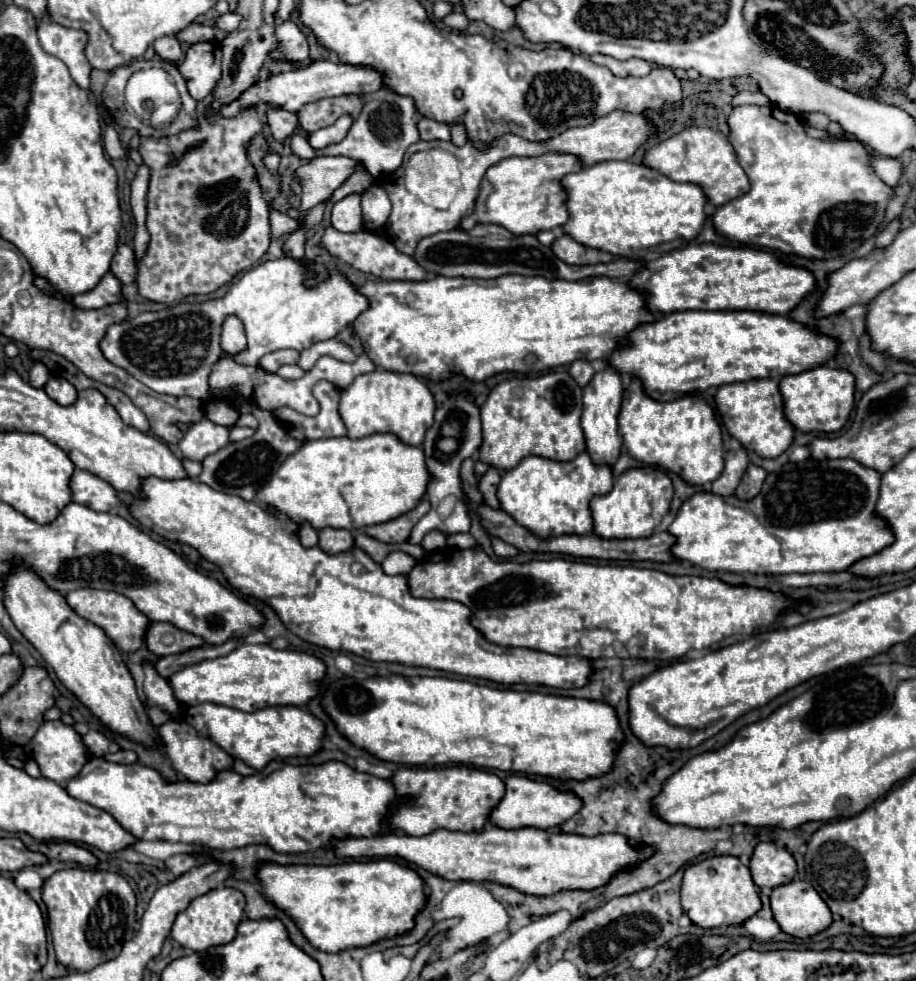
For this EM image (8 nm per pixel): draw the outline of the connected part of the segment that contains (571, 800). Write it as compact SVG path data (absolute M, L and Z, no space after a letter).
M508 776L504 784L506 784L506 792L488 816L488 822L498 828L522 828L522 826L542 828L542 830L556 828L568 818L572 818L582 806L582 802L574 794L560 792L546 782L536 782L526 776Z

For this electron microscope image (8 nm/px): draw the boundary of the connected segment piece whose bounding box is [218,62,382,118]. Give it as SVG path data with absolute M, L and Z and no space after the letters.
M312 62L304 66L302 70L290 70L282 74L270 74L264 80L254 82L250 88L246 88L236 100L230 104L222 104L218 114L222 118L236 118L244 110L266 106L266 108L282 108L288 112L300 110L304 104L328 98L328 96L342 96L342 94L372 94L382 88L382 76L374 68L362 68L362 66L346 66L338 62Z

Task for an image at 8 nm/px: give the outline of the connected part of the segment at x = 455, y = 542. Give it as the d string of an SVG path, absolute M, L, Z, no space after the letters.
M452 534L452 536L448 538L448 546L462 548L462 550L466 550L466 548L472 548L474 544L476 544L476 540L474 540L470 534Z

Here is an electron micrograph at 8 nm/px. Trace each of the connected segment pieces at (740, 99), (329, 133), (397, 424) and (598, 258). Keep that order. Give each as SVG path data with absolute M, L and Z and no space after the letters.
M760 90L758 92L738 92L732 100L734 106L740 106L740 104L756 104L756 106L770 106L770 98L766 94L762 94Z
M338 118L338 122L334 122L334 126L326 126L322 130L316 130L314 134L310 134L308 142L316 150L322 150L330 144L338 144L346 138L350 126L352 126L352 118Z
M374 370L358 376L340 398L340 416L348 428L348 438L364 438L376 432L396 434L404 444L420 446L426 430L434 422L436 402L420 376L390 370Z
M564 234L560 238L556 238L556 242L552 244L552 252L566 264L574 264L574 266L584 266L584 264L600 264L600 262L612 262L614 256L606 254L602 250L594 250L588 248L580 242L576 242L572 236Z

